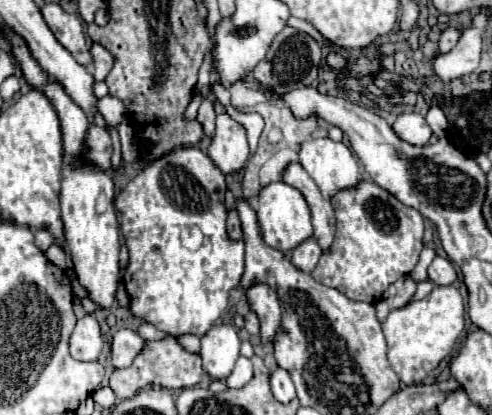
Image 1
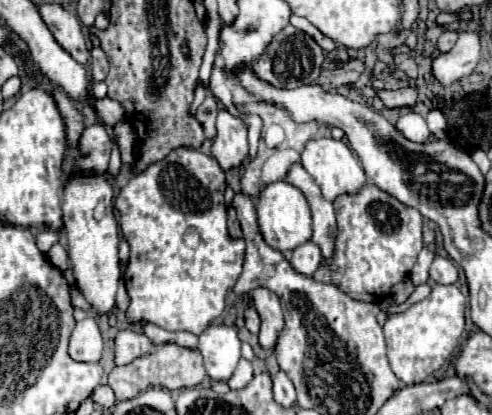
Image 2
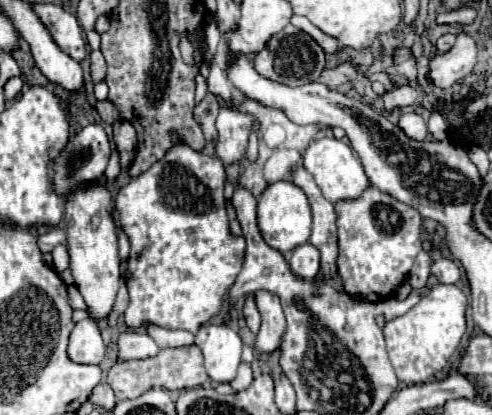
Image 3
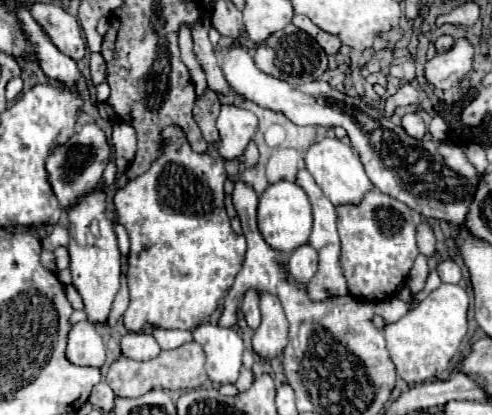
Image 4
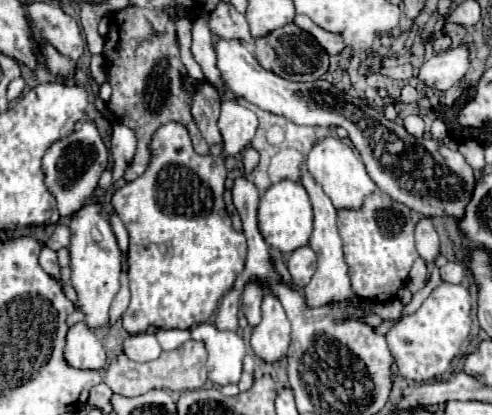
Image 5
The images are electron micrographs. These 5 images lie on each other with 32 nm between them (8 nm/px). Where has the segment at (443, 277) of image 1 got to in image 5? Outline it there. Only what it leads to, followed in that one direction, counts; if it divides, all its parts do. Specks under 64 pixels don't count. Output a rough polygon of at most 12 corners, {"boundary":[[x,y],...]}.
{"boundary":[[456,262],[440,268],[440,278],[452,284],[460,284],[464,268]]}

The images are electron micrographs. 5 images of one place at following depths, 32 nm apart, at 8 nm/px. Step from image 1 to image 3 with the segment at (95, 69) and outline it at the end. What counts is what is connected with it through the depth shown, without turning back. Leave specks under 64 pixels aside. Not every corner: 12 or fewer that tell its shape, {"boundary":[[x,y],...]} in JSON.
{"boundary":[[102,52],[90,54],[94,84],[106,78],[106,60]]}

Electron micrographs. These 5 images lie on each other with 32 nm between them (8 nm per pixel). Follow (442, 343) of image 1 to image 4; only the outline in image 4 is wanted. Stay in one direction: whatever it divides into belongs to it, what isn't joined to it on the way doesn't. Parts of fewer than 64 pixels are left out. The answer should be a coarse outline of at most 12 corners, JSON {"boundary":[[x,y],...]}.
{"boundary":[[440,284],[386,324],[396,374],[442,374],[468,334],[470,298]]}

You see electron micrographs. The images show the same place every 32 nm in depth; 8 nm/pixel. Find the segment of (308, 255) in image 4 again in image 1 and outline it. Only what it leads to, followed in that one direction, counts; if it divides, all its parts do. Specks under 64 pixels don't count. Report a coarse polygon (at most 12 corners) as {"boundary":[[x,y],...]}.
{"boundary":[[308,238],[292,252],[292,264],[310,274],[316,268],[320,246]]}

